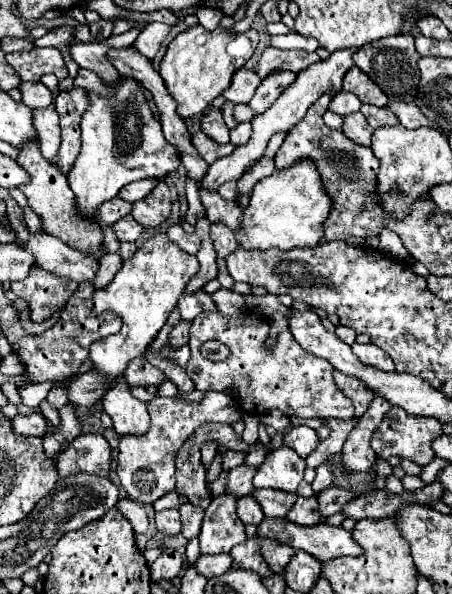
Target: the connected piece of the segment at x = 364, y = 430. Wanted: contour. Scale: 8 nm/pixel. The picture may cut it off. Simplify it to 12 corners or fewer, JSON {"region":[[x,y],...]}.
{"region":[[375,394],[343,446],[345,468],[369,470],[377,460],[371,436],[389,400]]}

